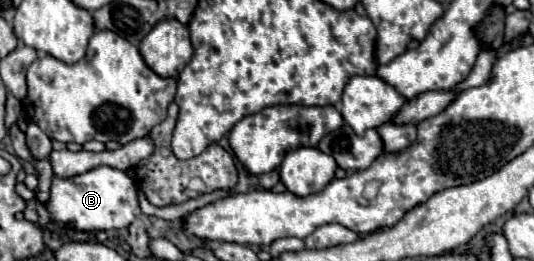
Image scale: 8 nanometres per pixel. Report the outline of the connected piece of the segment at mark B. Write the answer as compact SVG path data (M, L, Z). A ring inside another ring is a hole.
M99 166L85 174L73 178L53 178L51 198L47 204L53 220L69 224L77 230L119 230L127 228L135 220L135 210L139 208L135 182L127 176L127 172Z

